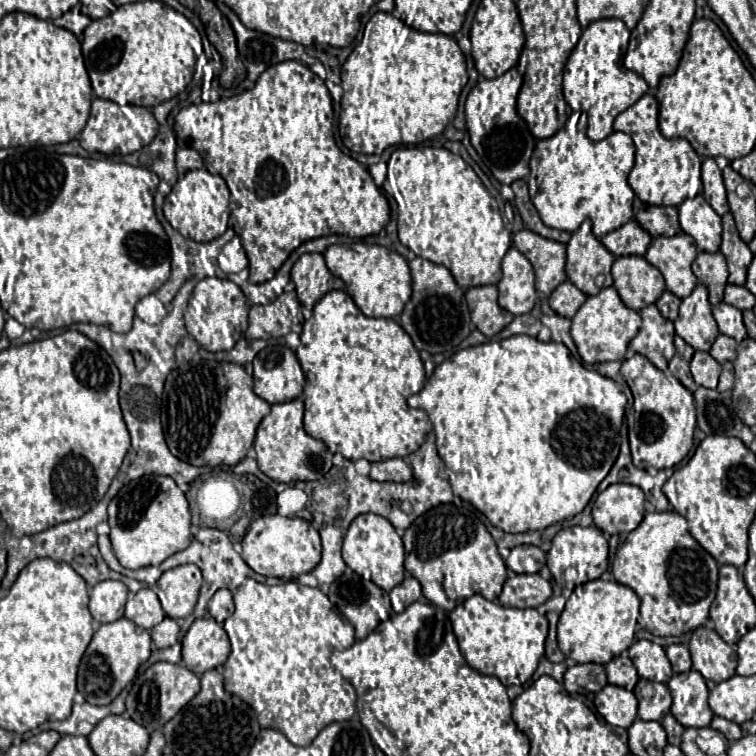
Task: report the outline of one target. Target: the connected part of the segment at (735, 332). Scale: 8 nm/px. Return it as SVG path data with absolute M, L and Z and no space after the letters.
M720 302L712 308L712 312L714 312L714 318L716 318L722 334L726 334L738 342L742 342L746 338L746 328L744 328L740 310L736 310L734 306L730 306L726 302Z

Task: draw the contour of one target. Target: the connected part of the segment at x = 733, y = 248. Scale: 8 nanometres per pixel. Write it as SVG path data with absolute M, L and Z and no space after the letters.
M732 214L722 216L722 226L724 226L724 232L722 232L720 252L724 254L724 258L728 262L728 270L730 270L728 282L742 286L746 282L746 270L748 270L754 254L750 252L748 244L742 242L742 238L738 236Z

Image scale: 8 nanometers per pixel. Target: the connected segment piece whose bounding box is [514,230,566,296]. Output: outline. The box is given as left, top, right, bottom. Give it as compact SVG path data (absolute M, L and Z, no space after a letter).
M532 230L514 234L514 246L532 262L536 272L536 290L550 296L556 286L566 280L566 244L548 240Z

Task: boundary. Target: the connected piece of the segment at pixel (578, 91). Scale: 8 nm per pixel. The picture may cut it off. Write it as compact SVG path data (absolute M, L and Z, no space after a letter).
M616 18L592 22L580 36L563 70L563 94L573 111L588 114L588 138L598 142L612 134L614 118L642 98L650 88L642 76L624 68L630 30Z

